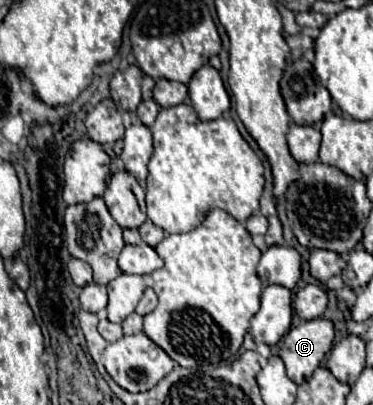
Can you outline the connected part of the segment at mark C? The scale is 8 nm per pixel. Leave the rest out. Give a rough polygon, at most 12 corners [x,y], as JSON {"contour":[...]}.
{"contour":[[330,320],[294,326],[278,356],[302,384],[334,342]]}

